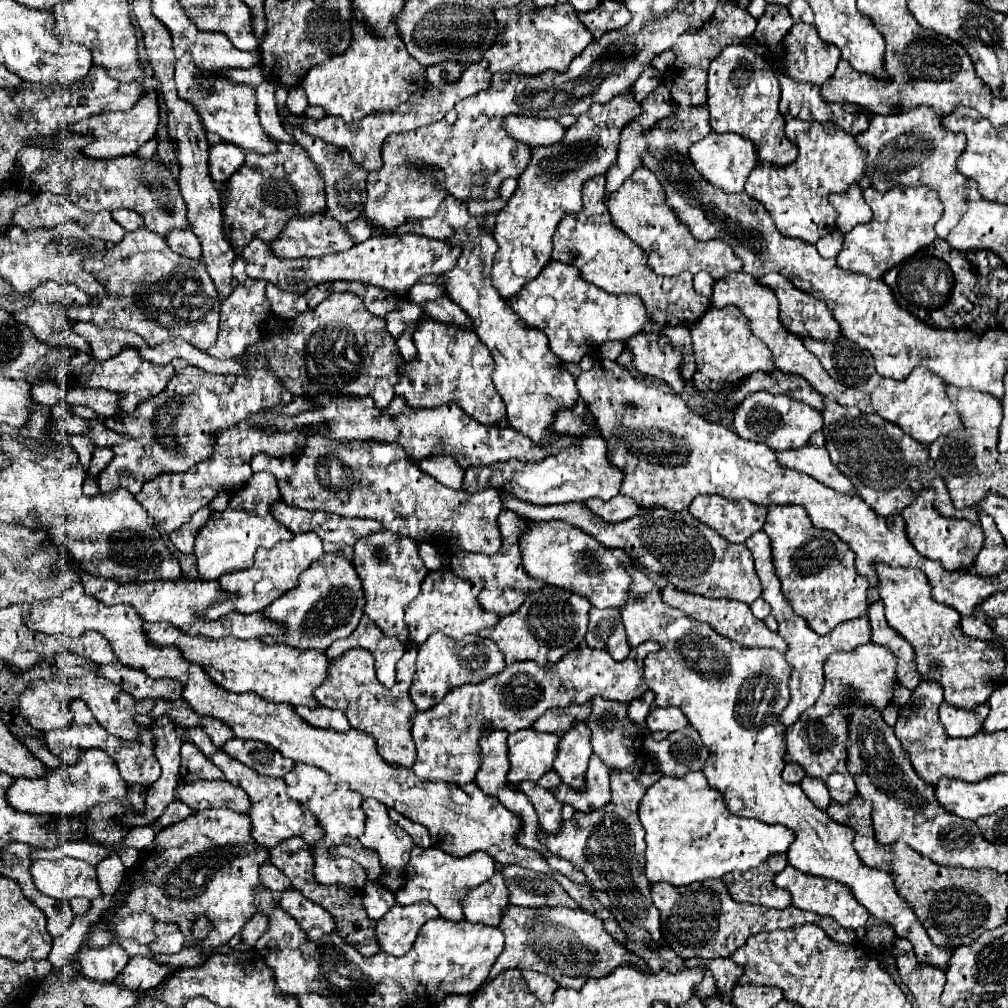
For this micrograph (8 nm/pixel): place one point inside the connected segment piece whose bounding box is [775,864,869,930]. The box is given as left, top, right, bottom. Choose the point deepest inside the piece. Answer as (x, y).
(827, 897)

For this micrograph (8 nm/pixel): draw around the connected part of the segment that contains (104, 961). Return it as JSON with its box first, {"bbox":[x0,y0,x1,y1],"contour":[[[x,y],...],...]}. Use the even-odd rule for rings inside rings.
{"bbox":[79,944,127,982],"contour":[[[111,944],[103,950],[83,948],[79,954],[81,974],[95,982],[113,982],[127,966],[127,952],[119,944]]]}

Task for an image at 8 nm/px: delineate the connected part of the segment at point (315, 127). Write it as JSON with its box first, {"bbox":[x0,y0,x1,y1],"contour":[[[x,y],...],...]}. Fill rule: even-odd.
{"bbox":[293,60,491,172],"contour":[[[481,60],[477,64],[471,64],[469,68],[465,68],[465,72],[461,74],[461,78],[455,84],[443,84],[443,86],[425,86],[421,90],[417,90],[413,94],[413,98],[409,98],[401,110],[391,110],[391,112],[375,112],[365,116],[363,120],[347,123],[343,118],[336,116],[327,116],[321,120],[313,120],[313,118],[305,118],[305,116],[293,116],[293,120],[301,120],[301,130],[311,132],[313,136],[321,138],[321,140],[329,140],[331,144],[337,144],[341,148],[345,148],[353,160],[357,164],[361,164],[367,172],[371,170],[379,170],[383,166],[381,160],[381,146],[385,142],[385,138],[389,134],[399,134],[399,132],[407,132],[407,130],[415,130],[419,126],[431,124],[433,120],[443,120],[445,114],[449,110],[453,110],[457,100],[463,100],[467,96],[473,96],[481,90],[487,90],[491,82],[491,72],[487,68],[487,60]]]}

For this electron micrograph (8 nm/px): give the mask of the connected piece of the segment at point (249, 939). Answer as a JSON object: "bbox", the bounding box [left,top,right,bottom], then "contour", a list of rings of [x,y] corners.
{"bbox":[241,912,269,948],"contour":[[[257,912],[257,914],[253,916],[253,920],[249,920],[249,924],[245,924],[245,928],[241,930],[243,942],[247,942],[247,944],[253,948],[255,942],[267,932],[267,928],[269,928],[269,918],[267,918],[267,914]]]}

